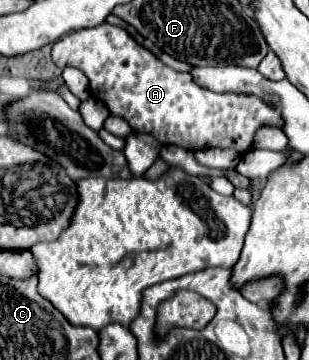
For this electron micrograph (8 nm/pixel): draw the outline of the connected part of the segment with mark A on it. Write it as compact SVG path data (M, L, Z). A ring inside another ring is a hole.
M100 24L94 28L84 28L70 32L62 36L52 46L52 62L64 70L64 68L78 68L86 74L90 80L90 92L92 96L98 96L112 116L120 116L128 120L132 130L140 134L154 136L160 144L174 144L184 150L206 150L206 148L230 148L238 154L246 154L252 150L254 136L260 128L272 126L272 128L284 128L284 118L280 110L260 96L254 94L234 94L234 92L212 92L208 88L202 88L194 82L194 78L188 72L178 72L166 66L162 60L158 60L150 50L140 46L128 32L124 32L118 26L112 24Z

